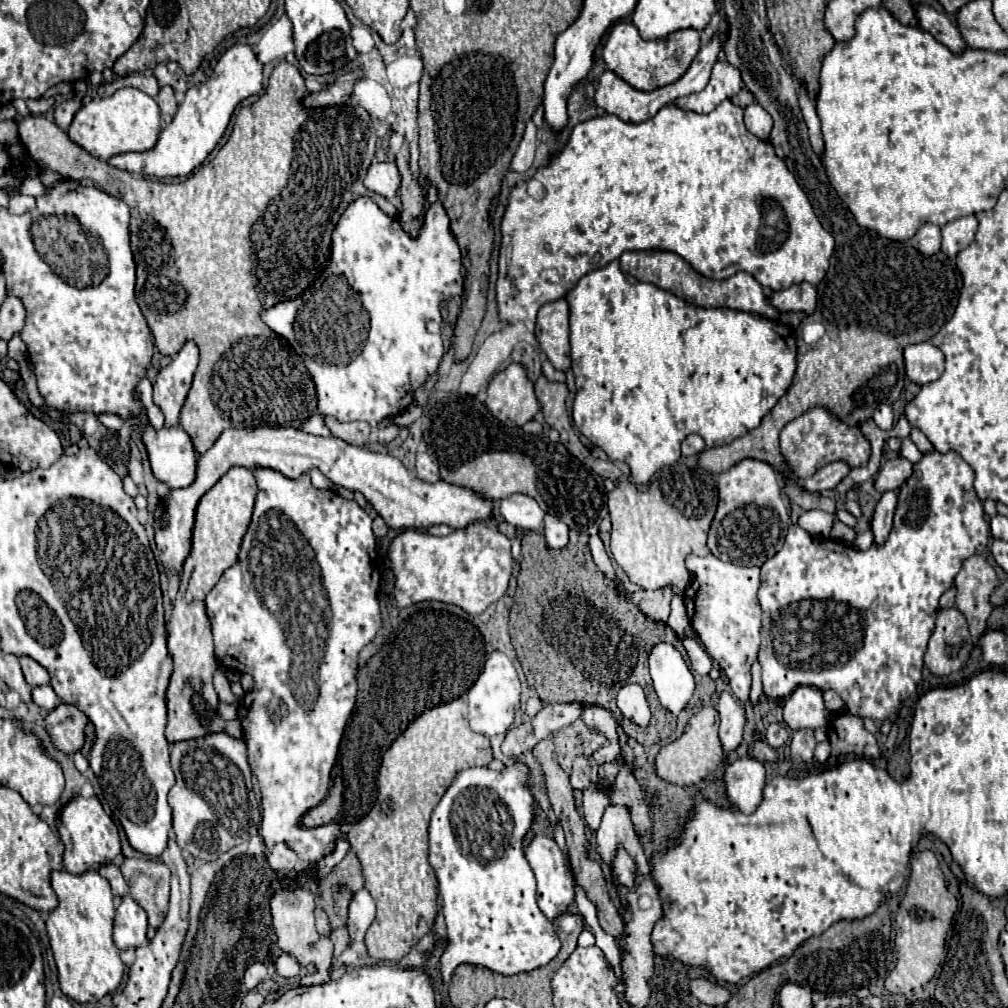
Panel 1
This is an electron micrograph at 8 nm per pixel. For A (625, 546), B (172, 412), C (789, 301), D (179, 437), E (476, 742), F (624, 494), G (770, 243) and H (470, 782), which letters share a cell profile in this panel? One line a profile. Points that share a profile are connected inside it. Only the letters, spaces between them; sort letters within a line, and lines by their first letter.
A F
B
C
D
E
G
H

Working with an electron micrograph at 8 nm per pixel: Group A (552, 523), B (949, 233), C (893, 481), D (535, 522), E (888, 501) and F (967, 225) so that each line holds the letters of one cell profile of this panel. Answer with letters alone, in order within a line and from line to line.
A
B F
C
D
E

